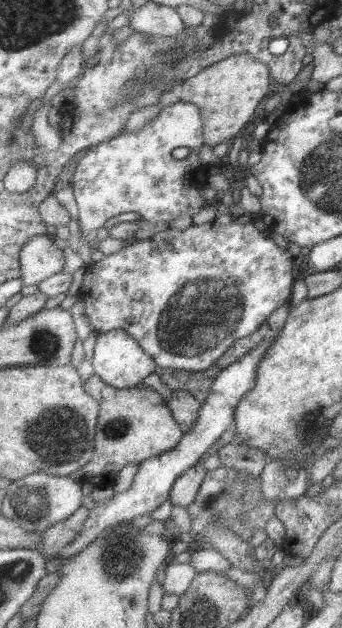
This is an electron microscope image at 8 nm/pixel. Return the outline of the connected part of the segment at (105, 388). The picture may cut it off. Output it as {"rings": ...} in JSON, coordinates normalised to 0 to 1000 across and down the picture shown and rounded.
{"rings":[[[278,592],[249,607],[249,618],[257,627],[289,637],[295,646],[278,723],[266,737],[237,747],[266,772],[327,774],[363,742],[398,737],[406,744],[444,726],[465,726],[480,720],[503,718],[538,697],[538,683],[512,667],[512,659],[503,656],[503,650],[491,646],[488,637],[468,624],[456,624],[442,616],[398,615],[377,619],[348,619],[304,608],[298,600]]]}

